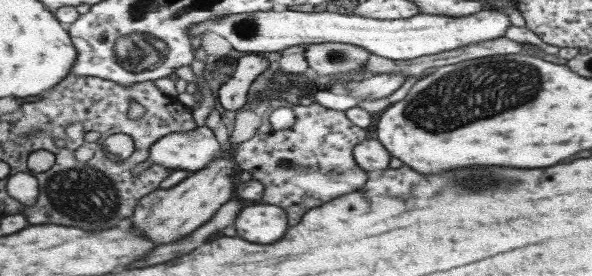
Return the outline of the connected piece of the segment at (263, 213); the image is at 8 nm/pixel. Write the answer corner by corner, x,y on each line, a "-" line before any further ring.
252,205
244,207
234,227
238,235
252,243
274,243
286,233
286,213
276,205

